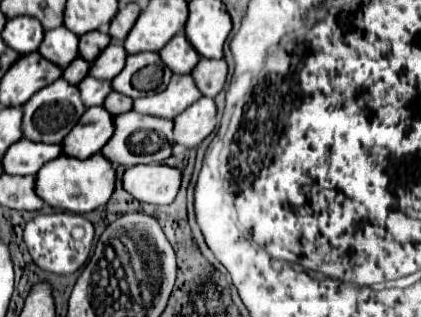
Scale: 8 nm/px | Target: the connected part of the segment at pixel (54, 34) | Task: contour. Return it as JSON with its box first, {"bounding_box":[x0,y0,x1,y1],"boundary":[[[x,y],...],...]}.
{"bounding_box":[38,25,78,69],"boundary":[[[64,25],[50,29],[50,31],[46,31],[44,41],[38,47],[38,53],[42,53],[52,63],[66,69],[78,57],[78,39]]]}

